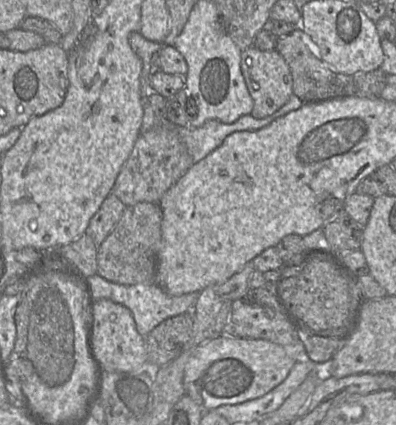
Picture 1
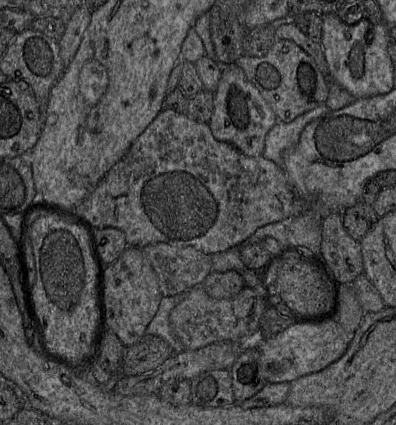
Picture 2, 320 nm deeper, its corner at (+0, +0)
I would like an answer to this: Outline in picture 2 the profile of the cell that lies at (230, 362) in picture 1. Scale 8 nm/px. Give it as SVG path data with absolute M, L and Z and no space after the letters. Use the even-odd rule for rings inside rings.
M336 316L318 323L292 323L271 338L261 336L260 372L267 383L293 382L319 372L340 359L346 352L353 335L347 334L336 321Z

